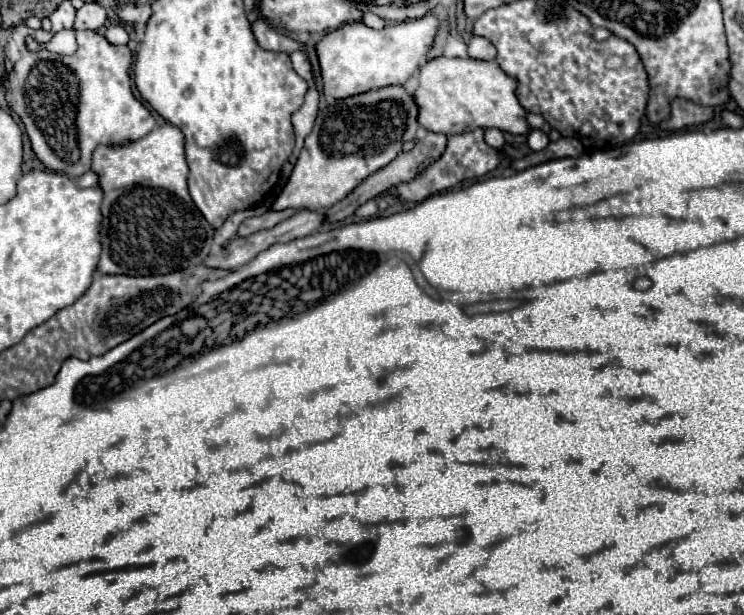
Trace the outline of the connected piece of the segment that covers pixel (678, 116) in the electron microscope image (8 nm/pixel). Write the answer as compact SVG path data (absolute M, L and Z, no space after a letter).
M675 98L671 102L671 116L667 118L667 126L669 130L681 130L687 126L699 126L703 122L709 122L711 118L713 110L685 98Z

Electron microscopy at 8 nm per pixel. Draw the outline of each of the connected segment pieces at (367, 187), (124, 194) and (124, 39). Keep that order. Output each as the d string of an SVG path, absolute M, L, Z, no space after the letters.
M429 132L423 140L417 140L417 142L415 142L415 148L413 148L411 152L401 152L389 166L385 166L385 168L377 170L375 174L371 174L371 176L369 176L361 186L357 186L345 200L341 200L341 202L333 204L331 208L327 208L327 210L325 210L327 222L339 222L339 220L351 216L351 214L353 214L361 204L365 204L367 200L371 200L371 198L375 198L375 196L387 192L389 188L395 188L397 184L411 182L411 180L413 180L417 174L421 174L429 164L433 164L437 158L441 158L441 154L445 152L445 146L447 146L447 136L445 136L445 134Z
M163 124L129 144L97 146L93 172L99 174L105 192L99 272L127 276L169 274L197 266L207 258L213 228L189 196L185 136L177 126Z
M115 24L115 26L109 26L107 32L105 32L105 38L109 44L127 44L129 42L129 34L125 32L123 26Z

